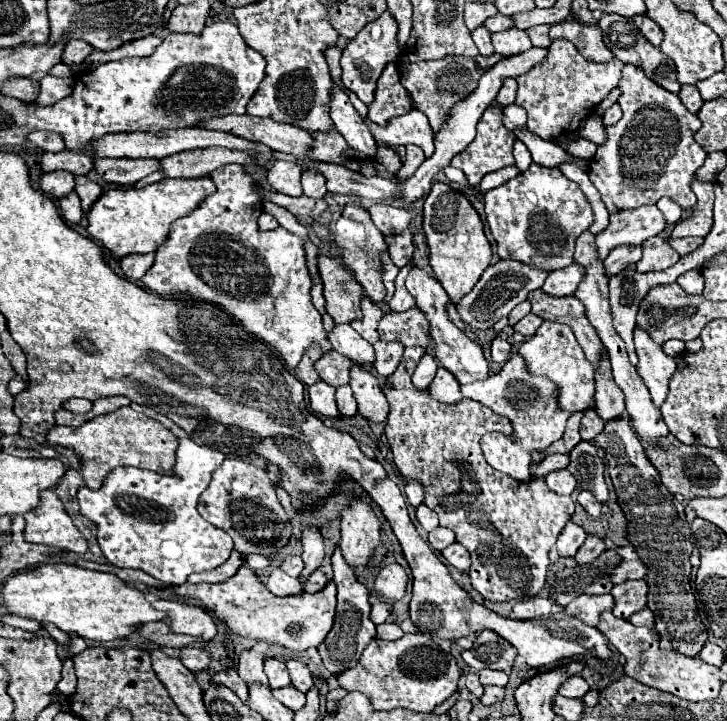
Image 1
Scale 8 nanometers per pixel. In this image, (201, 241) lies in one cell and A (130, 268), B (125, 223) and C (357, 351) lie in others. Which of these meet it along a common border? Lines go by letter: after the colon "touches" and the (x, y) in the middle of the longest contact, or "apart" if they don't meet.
A: touches (149, 267)
B: touches (188, 213)
C: touches (330, 342)

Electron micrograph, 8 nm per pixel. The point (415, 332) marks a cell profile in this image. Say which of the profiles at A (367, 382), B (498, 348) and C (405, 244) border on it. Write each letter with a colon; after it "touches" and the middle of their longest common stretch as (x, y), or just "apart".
A: apart
B: apart
C: apart

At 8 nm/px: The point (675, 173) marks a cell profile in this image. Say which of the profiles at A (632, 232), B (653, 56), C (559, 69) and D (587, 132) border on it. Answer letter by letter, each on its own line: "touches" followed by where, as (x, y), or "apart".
A: touches (633, 208)
B: touches (651, 78)
C: touches (620, 76)
D: touches (605, 136)

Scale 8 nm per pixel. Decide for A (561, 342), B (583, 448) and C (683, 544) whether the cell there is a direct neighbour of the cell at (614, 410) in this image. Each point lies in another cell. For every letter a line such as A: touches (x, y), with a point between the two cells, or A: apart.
A: touches (594, 388)
B: apart
C: touches (615, 418)

